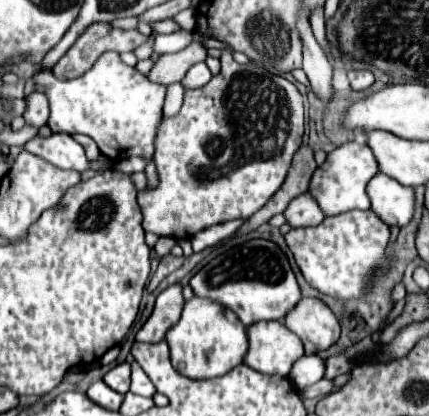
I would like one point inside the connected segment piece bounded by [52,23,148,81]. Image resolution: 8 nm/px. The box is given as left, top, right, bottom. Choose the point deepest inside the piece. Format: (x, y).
(101, 37)

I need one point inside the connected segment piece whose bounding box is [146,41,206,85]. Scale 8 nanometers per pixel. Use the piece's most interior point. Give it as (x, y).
(170, 68)

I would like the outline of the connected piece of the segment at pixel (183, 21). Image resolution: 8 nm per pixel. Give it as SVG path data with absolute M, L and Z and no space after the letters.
M192 9L181 11L173 19L180 25L182 29L193 32L196 26L196 18Z

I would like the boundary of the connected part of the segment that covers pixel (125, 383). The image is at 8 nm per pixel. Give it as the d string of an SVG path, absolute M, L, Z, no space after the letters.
M120 363L116 365L114 369L110 369L106 375L104 375L104 383L118 391L118 393L126 393L130 389L130 363Z

